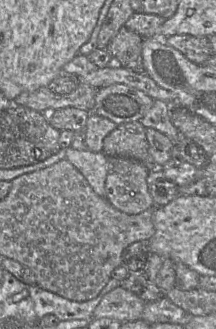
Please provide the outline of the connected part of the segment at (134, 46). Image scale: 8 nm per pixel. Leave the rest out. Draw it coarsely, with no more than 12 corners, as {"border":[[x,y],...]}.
{"border":[[123,26],[106,49],[119,65],[144,73],[143,40]]}

